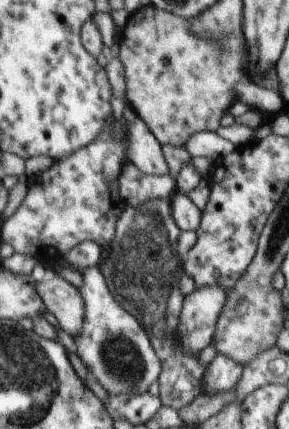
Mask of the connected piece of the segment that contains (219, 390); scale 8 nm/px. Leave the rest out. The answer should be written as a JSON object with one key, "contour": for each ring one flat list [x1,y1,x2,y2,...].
{"contour":[[218,355,207,368,204,392,207,395,220,395,233,391,243,374,244,366,241,363]]}

